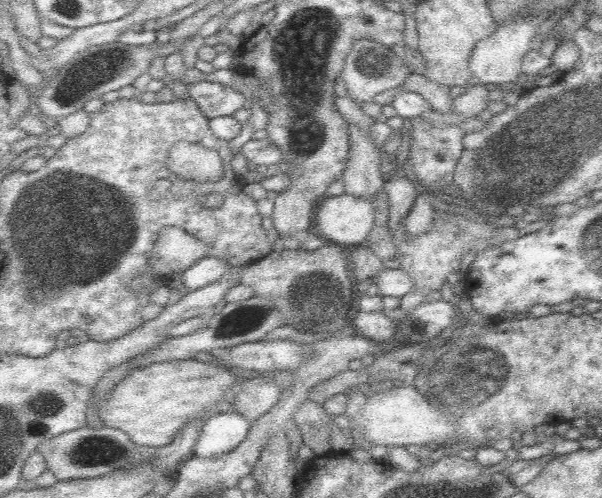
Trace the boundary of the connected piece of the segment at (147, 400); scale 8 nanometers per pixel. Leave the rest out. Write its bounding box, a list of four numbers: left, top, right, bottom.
[98,360,234,449]

